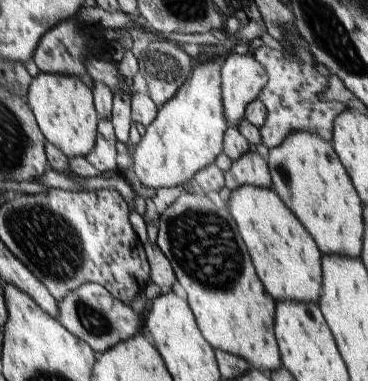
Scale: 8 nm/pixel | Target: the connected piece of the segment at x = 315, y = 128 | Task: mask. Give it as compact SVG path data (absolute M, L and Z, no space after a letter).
M264 44L255 48L253 56L266 68L266 76L268 76L268 82L259 94L268 113L266 122L259 128L262 144L271 149L282 144L282 140L290 132L298 130L314 132L314 134L322 136L324 140L331 141L334 118L347 108L340 102L325 101L320 97L328 88L328 77L324 69L318 65L292 62L292 60L284 58L282 51L272 49Z

